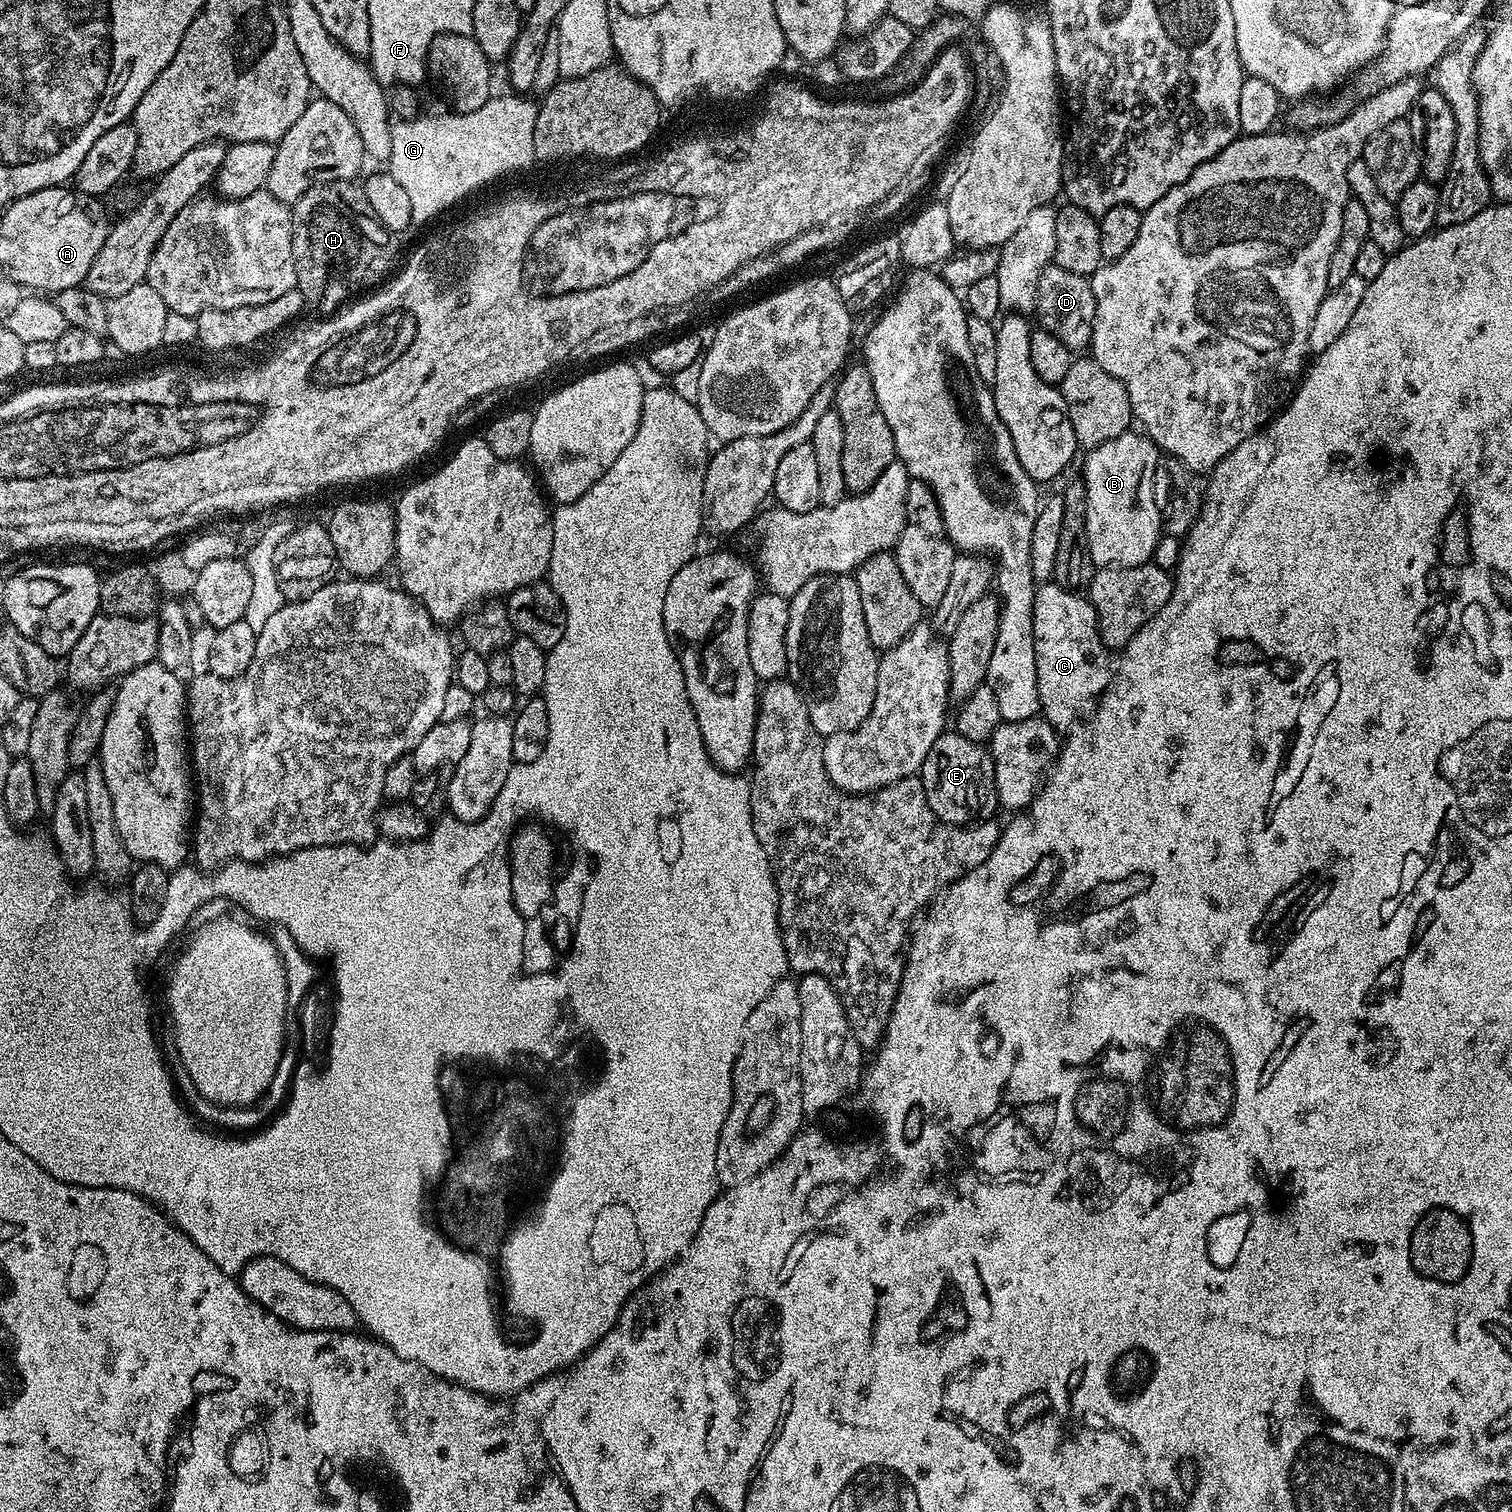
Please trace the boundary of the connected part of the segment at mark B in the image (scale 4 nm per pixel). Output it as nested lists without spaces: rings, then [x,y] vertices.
[[[1129,430],[1118,438],[1110,438],[1085,455],[1088,457],[1084,460],[1082,479],[1086,490],[1086,538],[1088,553],[1097,569],[1133,568],[1149,563],[1154,546],[1162,535],[1162,508],[1156,505],[1156,492],[1152,489],[1156,480],[1156,463],[1162,459],[1162,453],[1147,434],[1135,431]]]

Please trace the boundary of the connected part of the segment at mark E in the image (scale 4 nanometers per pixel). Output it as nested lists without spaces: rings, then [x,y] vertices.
[[[955,730],[944,731],[934,746],[930,746],[930,754],[926,754],[918,777],[930,810],[943,824],[967,826],[987,820],[993,815],[992,811],[997,811],[991,751],[983,744],[970,742],[970,738],[962,738]]]

